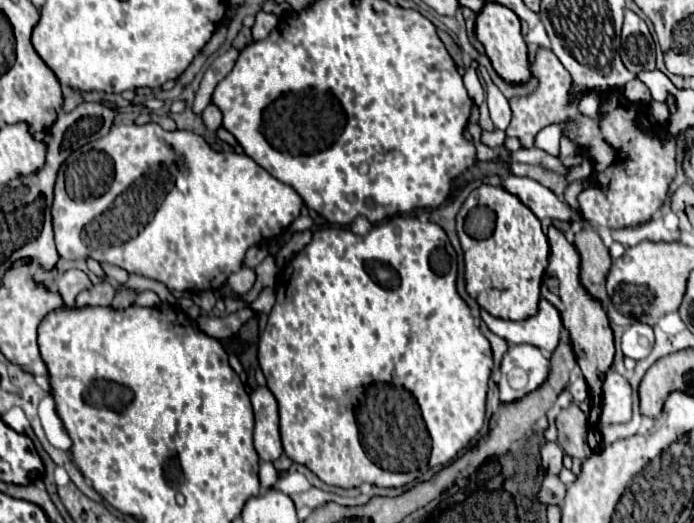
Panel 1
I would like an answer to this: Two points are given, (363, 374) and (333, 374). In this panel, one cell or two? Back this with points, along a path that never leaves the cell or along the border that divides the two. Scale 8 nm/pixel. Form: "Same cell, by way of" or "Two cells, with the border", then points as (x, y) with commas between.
Same cell, by way of (352, 368)

